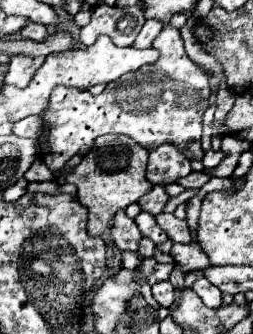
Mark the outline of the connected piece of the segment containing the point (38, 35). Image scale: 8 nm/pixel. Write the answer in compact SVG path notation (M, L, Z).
M28 22L28 24L22 28L22 38L34 40L34 42L42 42L42 40L48 38L48 30L46 30L46 26L42 26L42 24Z

